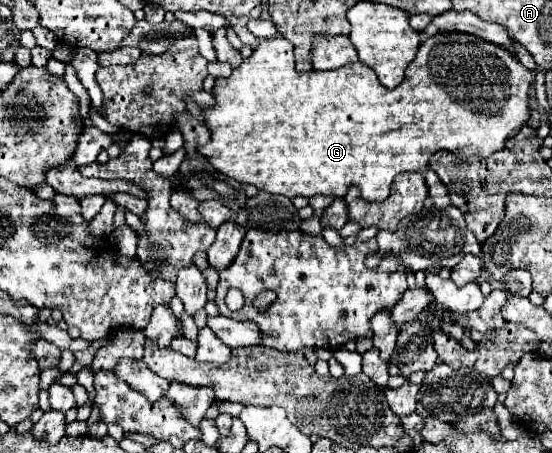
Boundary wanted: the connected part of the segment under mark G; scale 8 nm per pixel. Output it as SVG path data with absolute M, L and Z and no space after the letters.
M444 32L444 34L436 34L426 38L420 48L416 58L412 60L412 64L406 68L406 78L402 84L398 84L396 88L386 88L379 82L376 73L362 64L348 64L344 68L336 68L336 70L328 70L328 72L298 72L296 64L294 64L294 46L292 42L288 42L282 36L270 38L270 40L260 40L258 48L252 52L250 58L246 58L238 68L232 70L232 74L228 78L218 78L214 84L214 98L216 104L212 108L202 108L204 110L204 118L206 118L206 126L212 132L212 138L208 144L200 146L198 152L204 154L208 158L208 162L222 174L244 182L244 184L252 184L256 188L264 188L272 194L282 194L286 198L294 198L294 196L316 196L316 194L330 194L330 196L338 196L342 198L344 192L348 192L350 186L358 186L360 194L364 200L368 202L378 202L382 198L388 198L390 194L390 186L396 178L396 174L404 174L404 172L424 172L428 168L428 162L432 158L432 154L436 154L438 150L450 150L454 154L458 154L460 158L468 158L468 156L480 156L480 158L488 158L494 152L502 150L506 146L506 142L518 134L520 126L524 126L530 118L530 86L534 80L534 72L524 68L520 64L520 60L510 54L506 48L476 38L474 34L464 34L464 32Z

